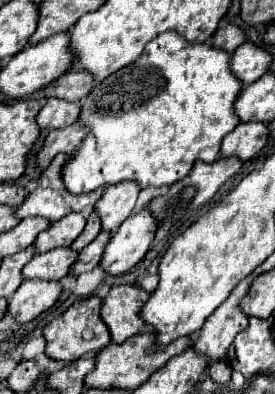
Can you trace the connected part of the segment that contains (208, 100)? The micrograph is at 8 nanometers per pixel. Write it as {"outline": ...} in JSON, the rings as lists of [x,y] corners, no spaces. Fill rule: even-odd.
{"outline":[[[174,31],[154,37],[136,63],[122,67],[122,71],[116,71],[110,79],[96,83],[90,95],[82,99],[82,111],[76,121],[84,123],[88,133],[62,165],[64,187],[74,195],[122,181],[136,181],[140,189],[166,187],[184,179],[196,159],[204,163],[216,161],[224,135],[238,125],[232,103],[236,101],[242,83],[230,73],[228,59],[226,51],[216,49],[210,43],[190,45]]]}

